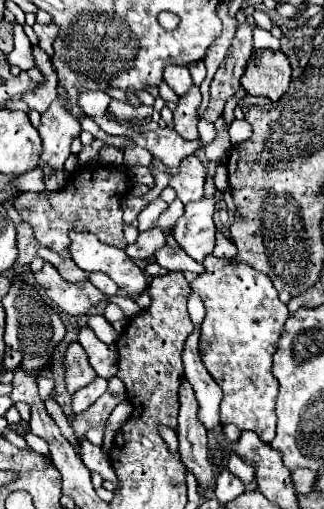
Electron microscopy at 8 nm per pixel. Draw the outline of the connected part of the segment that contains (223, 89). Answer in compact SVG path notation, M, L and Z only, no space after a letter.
M248 23L238 25L236 37L232 41L232 47L228 51L228 57L218 67L212 85L210 85L210 103L202 117L210 123L214 123L222 111L226 101L240 89L240 77L246 71L246 63L252 53L252 29Z

